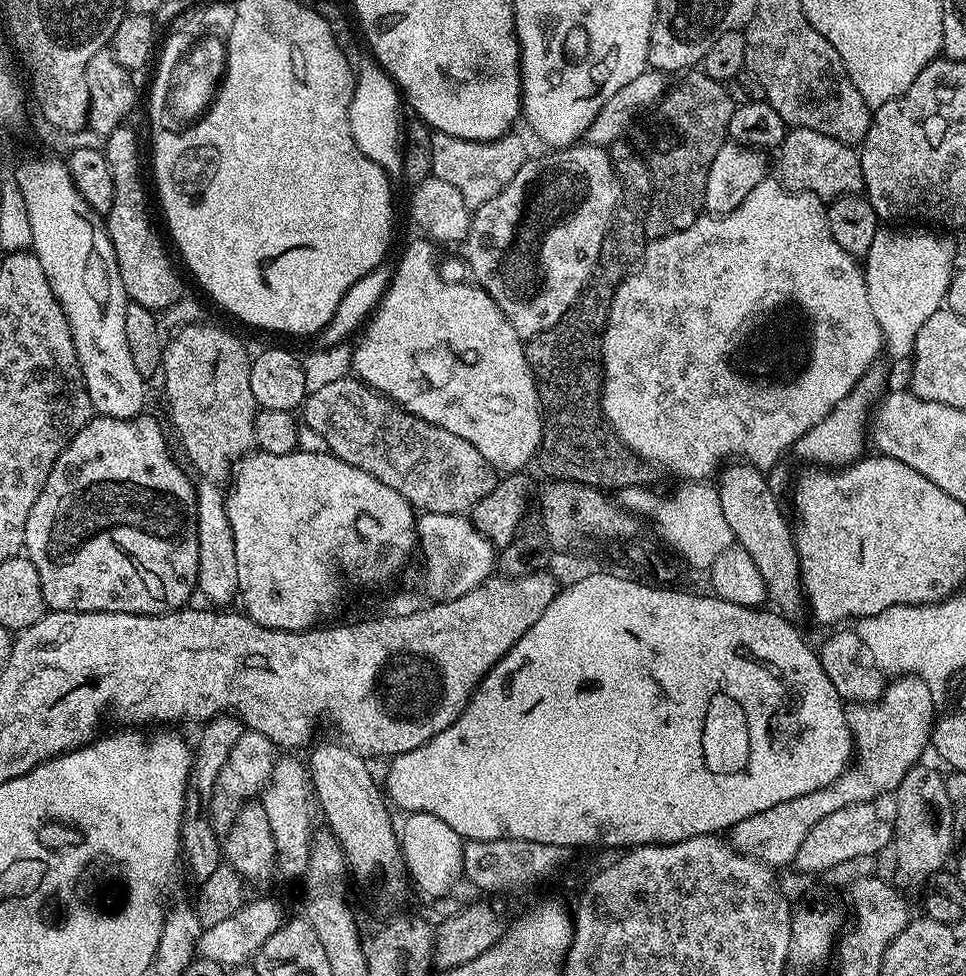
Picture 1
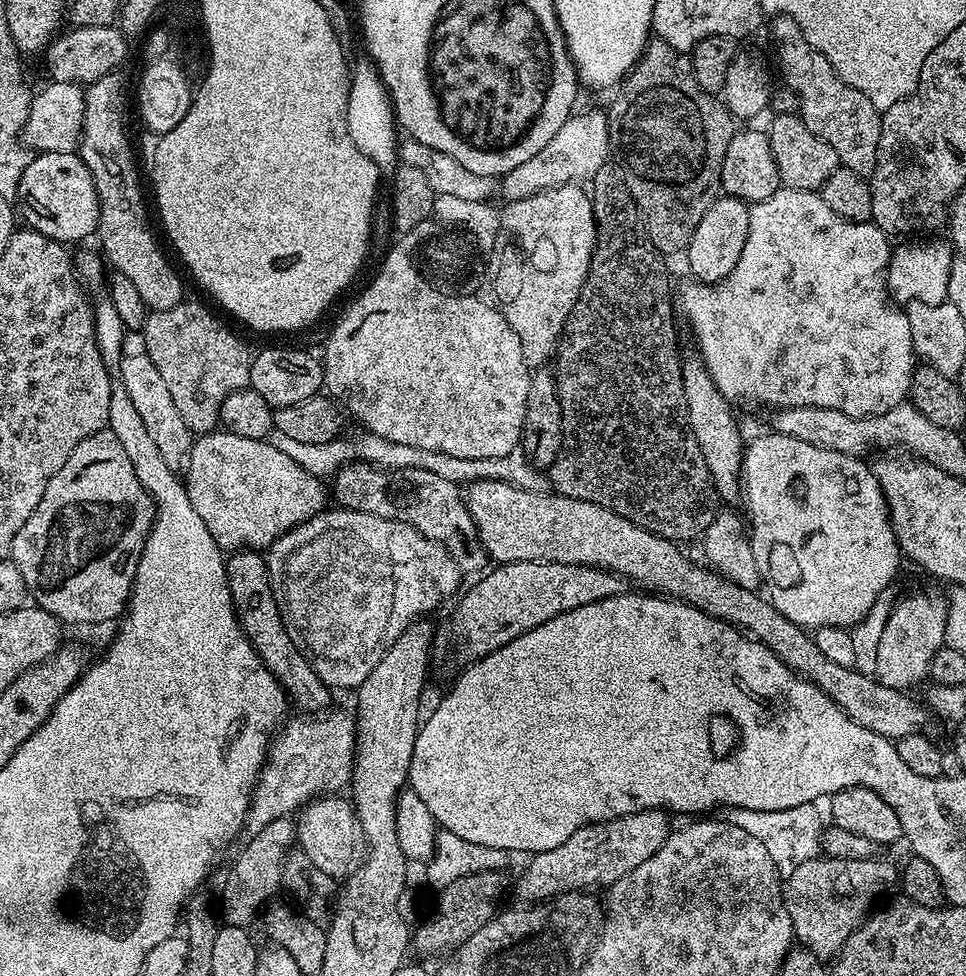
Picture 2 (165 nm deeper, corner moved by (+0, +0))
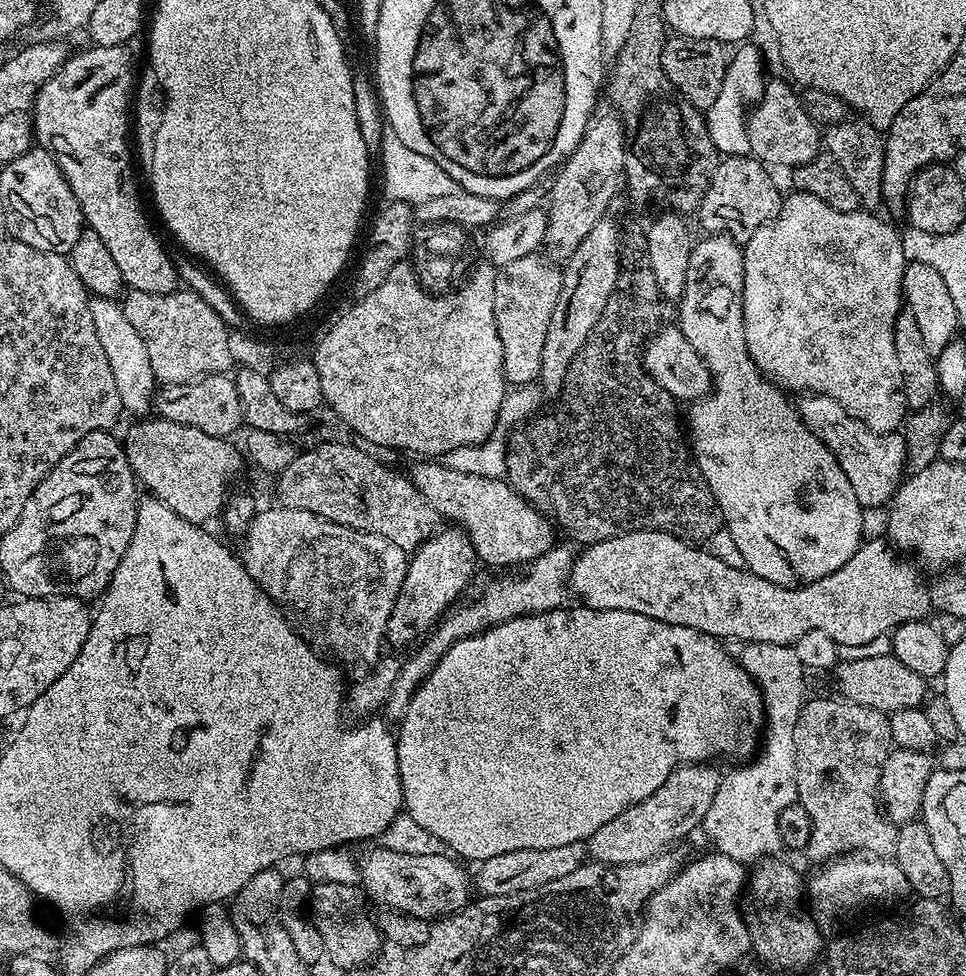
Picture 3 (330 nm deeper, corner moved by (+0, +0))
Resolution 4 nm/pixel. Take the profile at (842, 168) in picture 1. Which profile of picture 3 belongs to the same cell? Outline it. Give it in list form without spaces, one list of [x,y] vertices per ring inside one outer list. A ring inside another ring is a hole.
[[[769,79],[764,85],[764,91],[759,93],[756,109],[747,113],[748,137],[750,138],[750,153],[755,156],[761,164],[773,166],[777,164],[780,168],[791,170],[810,162],[814,157],[821,155],[822,152],[822,132],[821,129],[812,121],[806,111],[803,110],[797,89],[793,87],[787,79]]]

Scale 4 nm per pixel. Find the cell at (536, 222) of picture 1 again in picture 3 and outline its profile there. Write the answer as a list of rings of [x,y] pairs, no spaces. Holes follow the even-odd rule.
[[[540,254],[518,258],[516,262],[503,265],[497,271],[494,282],[494,322],[498,326],[498,338],[502,338],[504,378],[509,385],[531,385],[539,381],[542,370],[542,345],[546,342],[550,314],[554,314],[554,306],[562,290],[563,277],[563,271],[553,261]]]

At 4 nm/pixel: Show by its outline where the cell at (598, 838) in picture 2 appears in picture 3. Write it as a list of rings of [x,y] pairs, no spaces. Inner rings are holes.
[[[685,764],[675,768],[670,778],[666,778],[650,798],[622,810],[622,814],[618,814],[618,818],[610,818],[606,826],[598,826],[590,838],[591,859],[609,866],[646,862],[660,852],[669,851],[692,831],[696,832],[706,818],[721,780],[721,769],[712,767],[716,766]]]

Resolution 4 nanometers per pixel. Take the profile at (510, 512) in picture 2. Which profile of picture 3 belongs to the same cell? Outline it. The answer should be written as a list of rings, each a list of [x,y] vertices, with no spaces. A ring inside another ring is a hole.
[[[424,458],[416,463],[420,464],[410,469],[414,486],[422,490],[437,514],[441,517],[449,516],[452,519],[449,521],[461,526],[468,533],[477,561],[489,560],[492,564],[524,566],[553,547],[553,521],[537,505],[525,500],[507,479],[448,469],[432,458]]]

